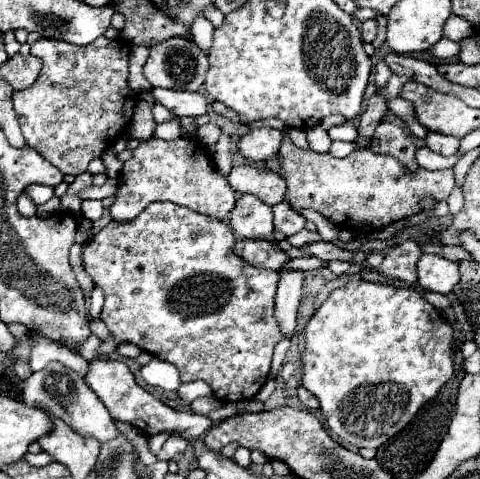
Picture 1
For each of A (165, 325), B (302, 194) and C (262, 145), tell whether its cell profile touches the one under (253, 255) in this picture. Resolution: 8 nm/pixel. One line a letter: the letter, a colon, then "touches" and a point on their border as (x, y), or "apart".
A: touches (247, 261)
B: apart
C: apart

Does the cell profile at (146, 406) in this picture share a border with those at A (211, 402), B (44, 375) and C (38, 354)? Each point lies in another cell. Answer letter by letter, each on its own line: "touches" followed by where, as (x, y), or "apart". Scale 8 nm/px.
A: touches (200, 413)
B: touches (98, 397)
C: touches (87, 368)

